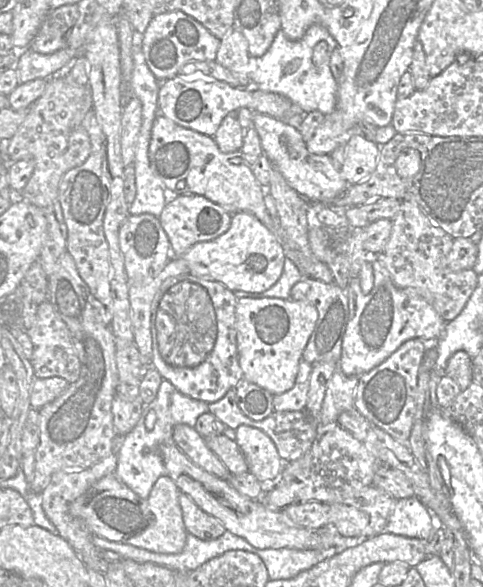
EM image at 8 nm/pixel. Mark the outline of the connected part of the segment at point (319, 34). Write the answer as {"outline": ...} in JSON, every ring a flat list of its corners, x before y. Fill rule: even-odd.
{"outline":[[319,23,309,26,304,36,296,41,288,39,281,29,263,56,250,57,251,85,259,90,277,93,288,98,303,113,318,110,326,116,334,111,337,102,338,81,334,78,329,66,330,56,336,48,335,39],[320,42,326,43,326,53,324,60,318,65,313,62,312,57,314,48]]}

